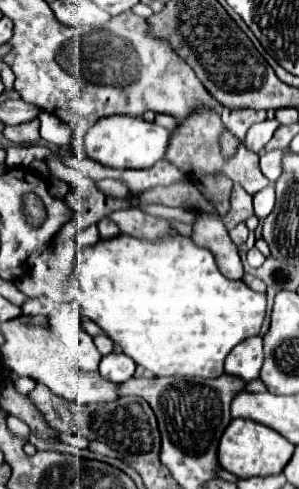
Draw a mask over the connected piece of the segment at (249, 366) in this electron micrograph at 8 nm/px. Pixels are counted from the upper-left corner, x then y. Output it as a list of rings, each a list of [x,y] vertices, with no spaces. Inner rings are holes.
[[[247,338],[239,342],[225,358],[225,372],[243,378],[245,382],[259,378],[259,370],[263,364],[263,338]]]

